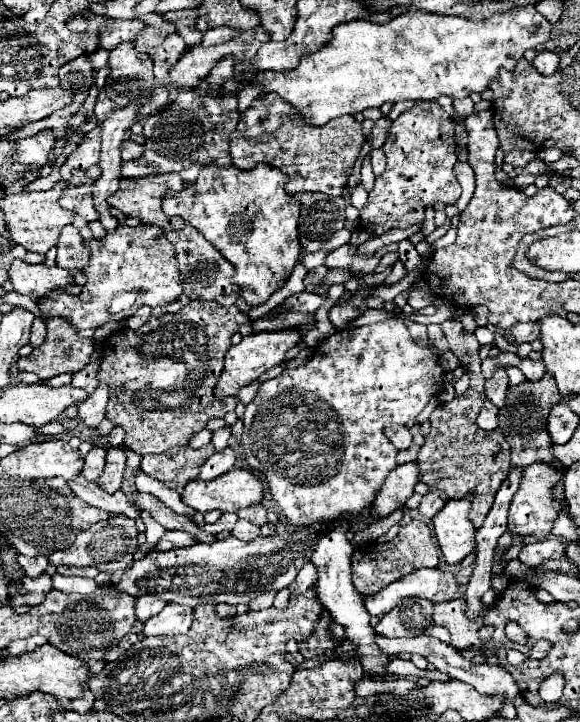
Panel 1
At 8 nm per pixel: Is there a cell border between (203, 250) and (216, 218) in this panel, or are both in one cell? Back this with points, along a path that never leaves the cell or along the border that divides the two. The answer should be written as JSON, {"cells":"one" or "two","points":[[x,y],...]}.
{"cells":"two","points":[[192,226],[197,231],[200,231],[201,235],[204,235],[205,239],[208,239],[211,245],[222,253],[222,256]]}

